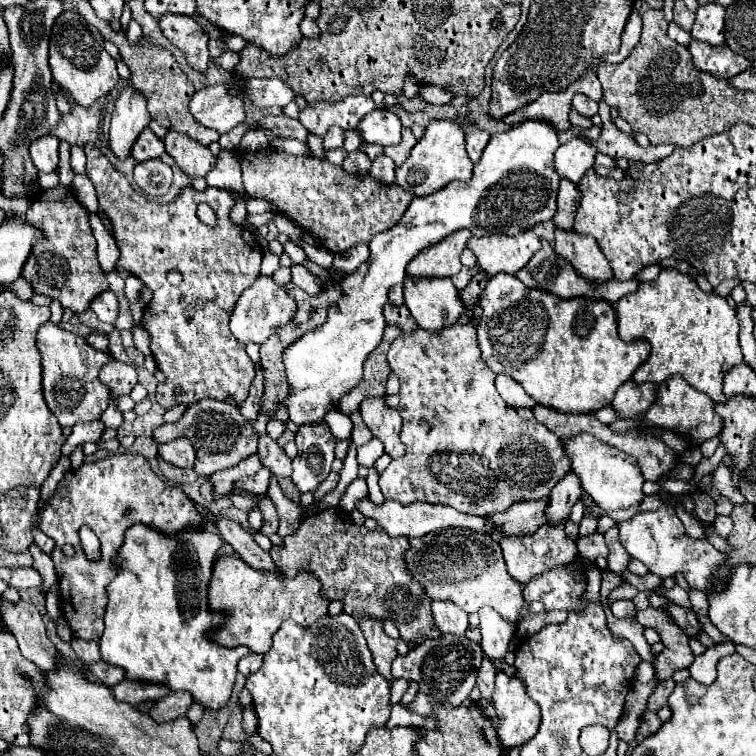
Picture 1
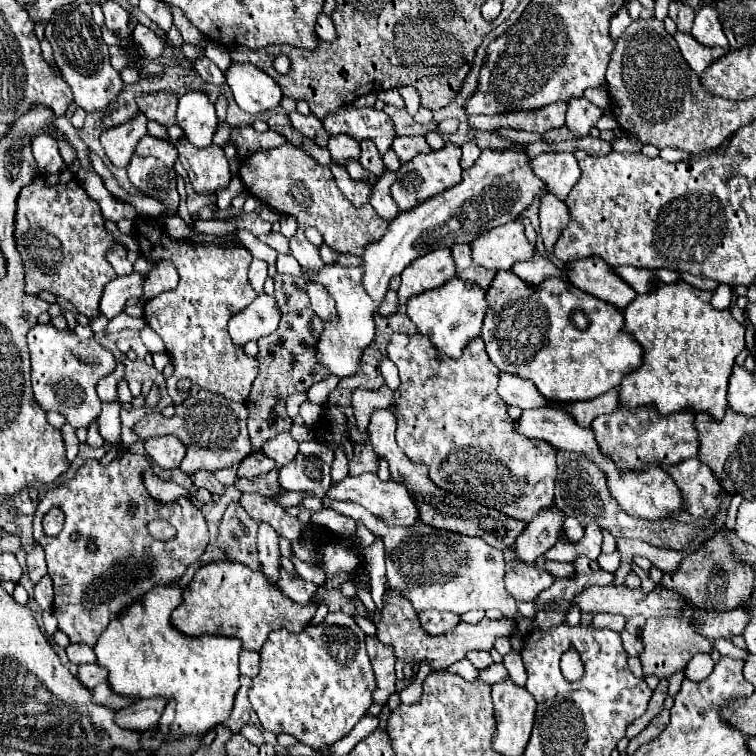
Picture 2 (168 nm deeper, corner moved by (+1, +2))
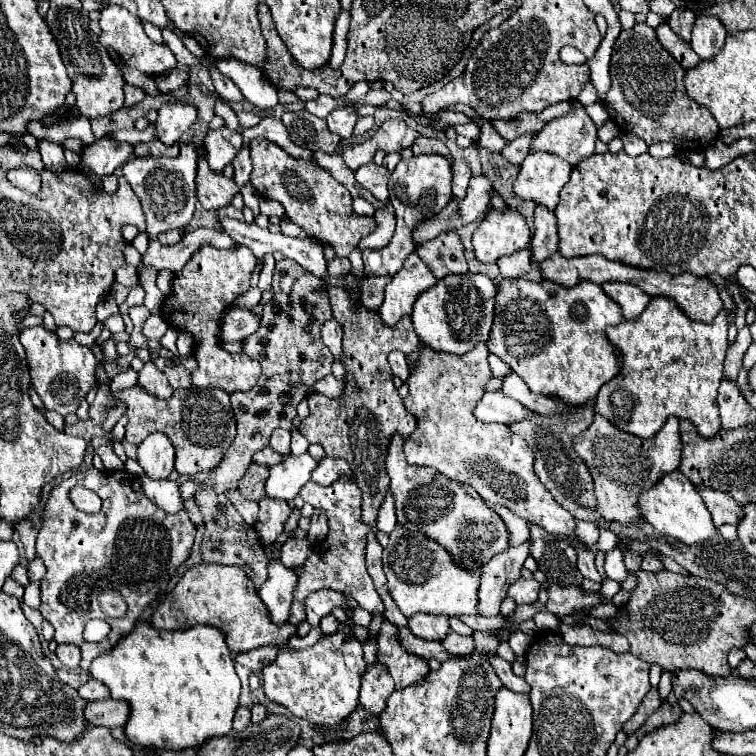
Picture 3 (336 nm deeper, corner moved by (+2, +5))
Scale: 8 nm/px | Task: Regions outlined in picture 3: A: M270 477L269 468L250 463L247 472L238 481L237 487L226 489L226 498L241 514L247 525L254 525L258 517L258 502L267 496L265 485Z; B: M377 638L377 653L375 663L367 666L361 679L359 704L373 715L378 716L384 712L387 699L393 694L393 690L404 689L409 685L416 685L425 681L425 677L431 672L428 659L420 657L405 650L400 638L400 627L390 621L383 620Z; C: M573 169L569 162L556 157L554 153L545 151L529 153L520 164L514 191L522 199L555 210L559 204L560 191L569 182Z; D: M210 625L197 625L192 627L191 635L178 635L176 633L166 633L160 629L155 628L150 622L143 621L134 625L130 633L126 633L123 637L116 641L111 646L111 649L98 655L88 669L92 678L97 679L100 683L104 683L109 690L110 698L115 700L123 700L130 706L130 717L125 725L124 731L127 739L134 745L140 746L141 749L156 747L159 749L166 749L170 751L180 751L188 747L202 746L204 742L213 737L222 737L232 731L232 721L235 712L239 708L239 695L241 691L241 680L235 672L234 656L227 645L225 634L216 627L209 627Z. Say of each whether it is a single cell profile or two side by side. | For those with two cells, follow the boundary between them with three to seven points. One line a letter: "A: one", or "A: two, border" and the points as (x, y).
A: two, border (237, 487), (249, 500), (257, 502)
B: two, border (377, 660), (386, 667), (395, 689)
C: one
D: one

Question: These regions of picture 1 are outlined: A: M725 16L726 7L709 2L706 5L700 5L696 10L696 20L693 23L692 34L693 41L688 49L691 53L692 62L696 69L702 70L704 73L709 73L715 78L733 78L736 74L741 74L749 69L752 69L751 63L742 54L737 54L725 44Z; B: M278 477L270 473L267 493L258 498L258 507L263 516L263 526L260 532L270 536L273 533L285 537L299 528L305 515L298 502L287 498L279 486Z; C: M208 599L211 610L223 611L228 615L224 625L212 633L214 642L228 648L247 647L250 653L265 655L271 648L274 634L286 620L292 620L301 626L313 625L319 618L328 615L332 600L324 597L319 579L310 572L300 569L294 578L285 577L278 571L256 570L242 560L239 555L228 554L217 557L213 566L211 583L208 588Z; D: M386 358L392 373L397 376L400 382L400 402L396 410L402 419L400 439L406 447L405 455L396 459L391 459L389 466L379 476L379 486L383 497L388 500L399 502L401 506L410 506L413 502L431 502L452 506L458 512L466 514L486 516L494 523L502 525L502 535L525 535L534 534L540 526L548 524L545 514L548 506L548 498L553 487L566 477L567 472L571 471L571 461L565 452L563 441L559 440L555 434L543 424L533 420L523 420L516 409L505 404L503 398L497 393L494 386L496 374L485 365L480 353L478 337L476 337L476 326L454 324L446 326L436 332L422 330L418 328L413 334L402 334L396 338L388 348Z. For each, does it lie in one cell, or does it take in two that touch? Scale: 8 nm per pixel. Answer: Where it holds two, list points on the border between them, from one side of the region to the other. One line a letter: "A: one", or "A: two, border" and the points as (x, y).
A: two, border (693, 39), (699, 39), (712, 45), (724, 43)
B: two, border (267, 493), (278, 514), (276, 533)
C: one
D: two, border (547, 499), (517, 501), (506, 509), (488, 516)

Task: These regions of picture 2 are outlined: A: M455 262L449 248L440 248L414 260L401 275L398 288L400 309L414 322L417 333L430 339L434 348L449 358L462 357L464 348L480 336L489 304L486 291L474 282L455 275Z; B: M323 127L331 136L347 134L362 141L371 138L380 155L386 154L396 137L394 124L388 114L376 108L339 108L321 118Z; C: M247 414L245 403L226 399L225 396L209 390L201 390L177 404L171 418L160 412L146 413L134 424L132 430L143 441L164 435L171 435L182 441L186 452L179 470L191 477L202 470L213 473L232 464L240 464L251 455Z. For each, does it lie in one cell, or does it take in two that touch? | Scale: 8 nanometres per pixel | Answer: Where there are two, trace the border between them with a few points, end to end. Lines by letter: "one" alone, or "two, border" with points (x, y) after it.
A: two, border (454, 274), (440, 287), (424, 290), (414, 295), (404, 305), (404, 308)
B: one
C: one

